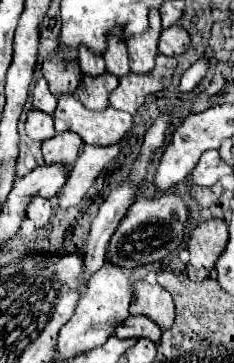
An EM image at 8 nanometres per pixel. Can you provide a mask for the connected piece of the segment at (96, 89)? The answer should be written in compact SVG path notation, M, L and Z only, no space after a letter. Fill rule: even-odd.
M103 72L99 76L83 74L83 80L75 94L83 104L87 104L87 108L99 110L109 106L109 92L115 88L115 84L117 84L117 76L111 72Z

